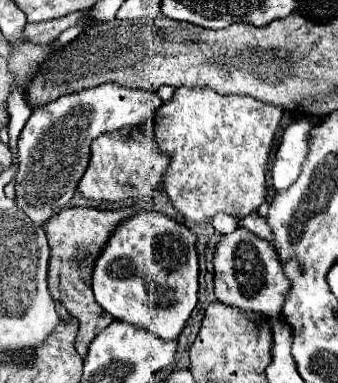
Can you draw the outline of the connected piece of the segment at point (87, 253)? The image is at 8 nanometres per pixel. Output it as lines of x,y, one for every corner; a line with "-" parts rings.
139,203
137,207
129,209
115,209
115,211
99,211
91,207
69,207
61,209
57,215
53,215
47,223
43,223
43,229
47,233
47,241
51,247
51,259
49,259
49,291
53,299
59,299
59,303
79,321
79,331
75,339
77,353
85,359
89,343
107,327
113,323
113,315
109,315
93,297
91,289
91,275
95,261
99,259
107,239
113,235
119,221
133,217
135,213
143,209
153,209
153,203

